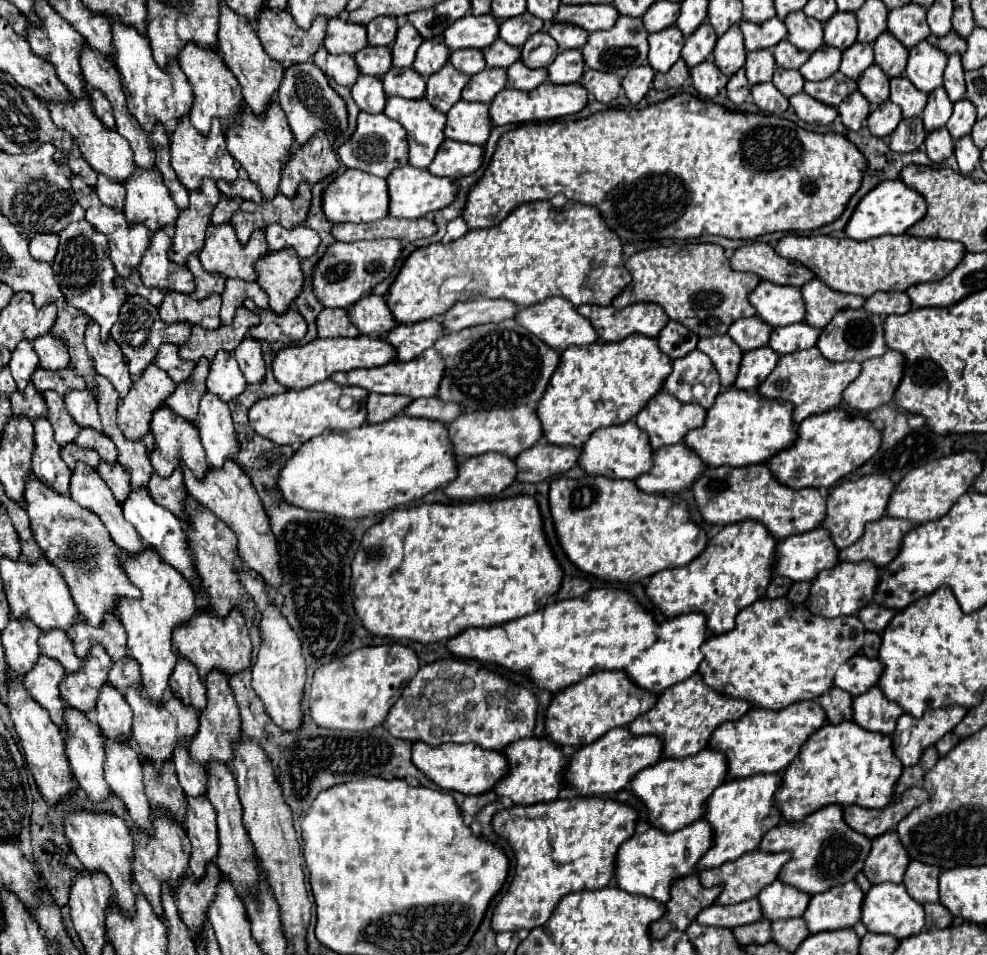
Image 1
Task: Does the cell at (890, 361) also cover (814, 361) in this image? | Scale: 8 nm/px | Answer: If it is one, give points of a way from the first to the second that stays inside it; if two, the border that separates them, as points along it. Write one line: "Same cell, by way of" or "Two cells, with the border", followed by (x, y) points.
Two cells, with the border (842, 401), (847, 386), (854, 382), (855, 378), (861, 373), (861, 363)

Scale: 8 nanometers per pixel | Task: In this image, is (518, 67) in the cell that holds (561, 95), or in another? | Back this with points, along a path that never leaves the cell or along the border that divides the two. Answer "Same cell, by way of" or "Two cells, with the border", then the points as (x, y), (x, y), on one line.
Two cells, with the border (506, 87), (516, 88), (517, 90), (522, 91), (531, 91), (537, 88), (537, 86), (543, 84), (543, 82), (546, 82), (548, 79)

